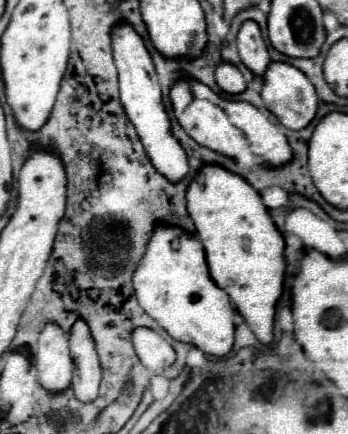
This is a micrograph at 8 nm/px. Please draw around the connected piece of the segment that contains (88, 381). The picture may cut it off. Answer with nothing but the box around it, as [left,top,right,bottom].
[69,319,101,401]

